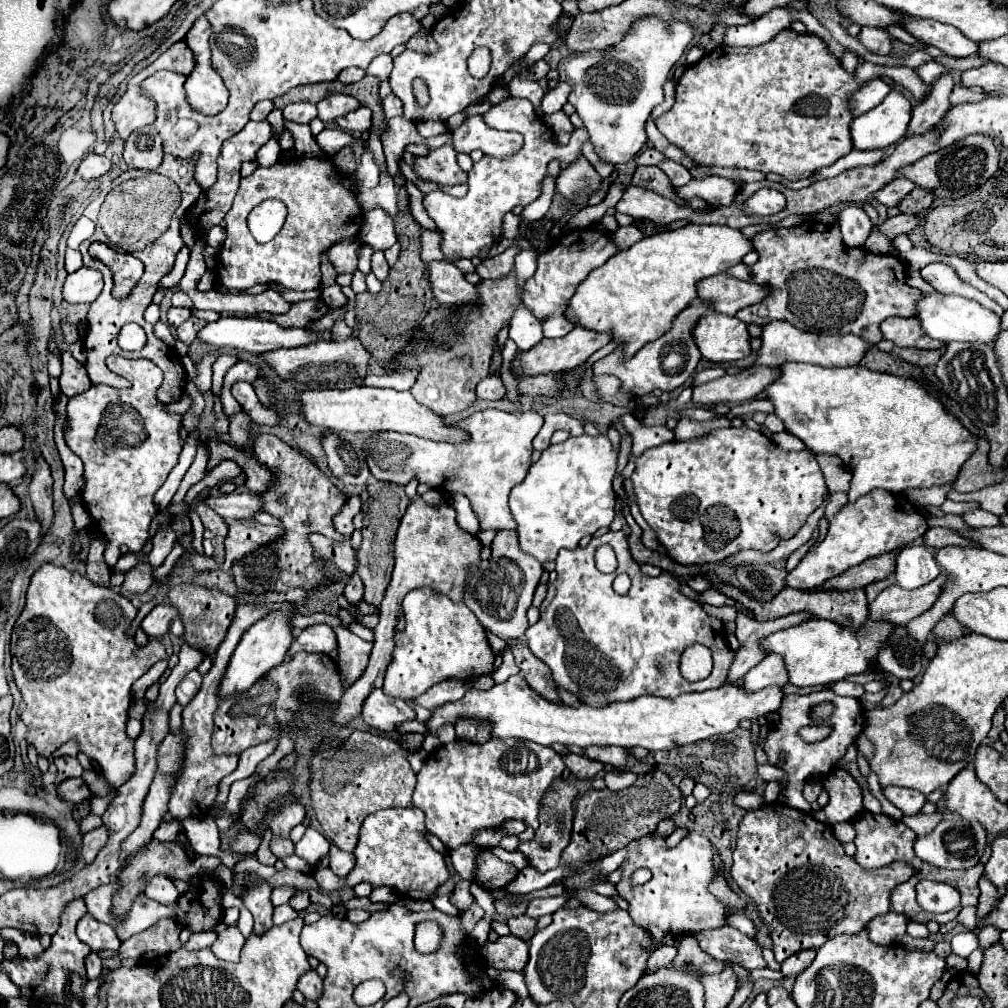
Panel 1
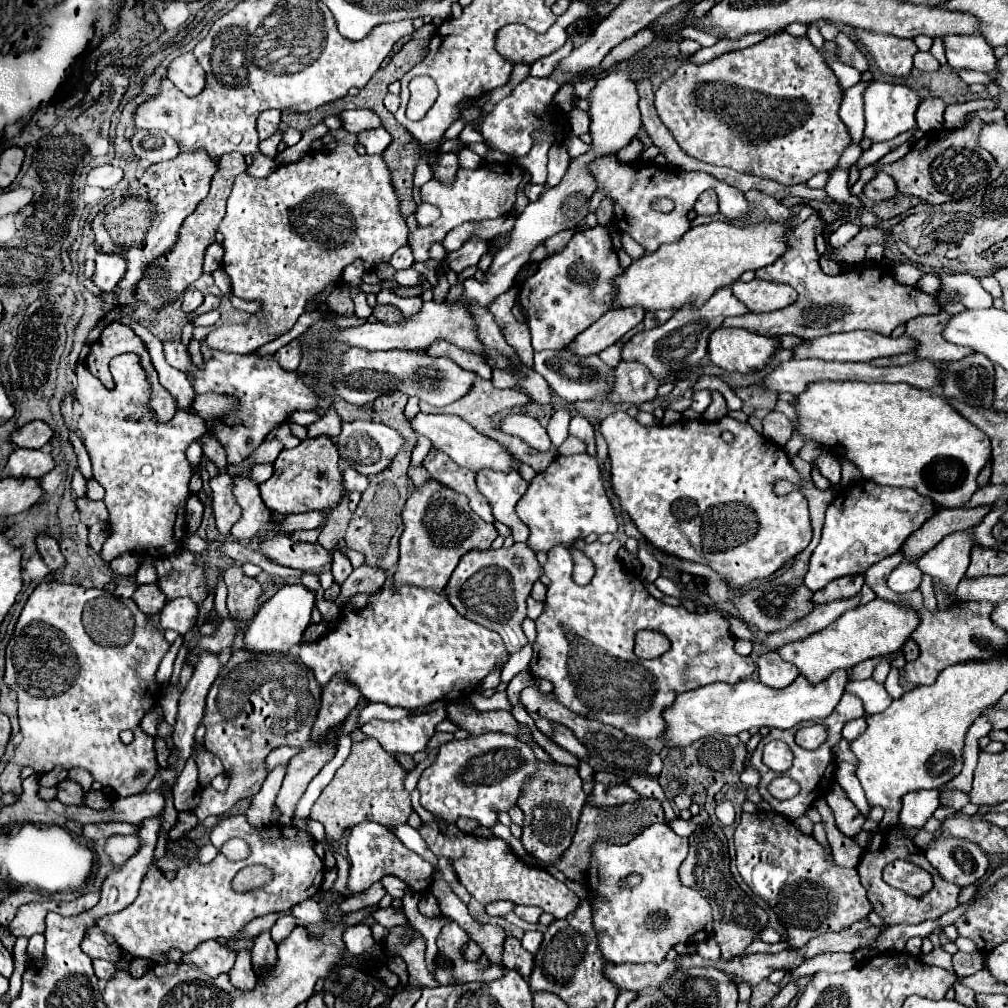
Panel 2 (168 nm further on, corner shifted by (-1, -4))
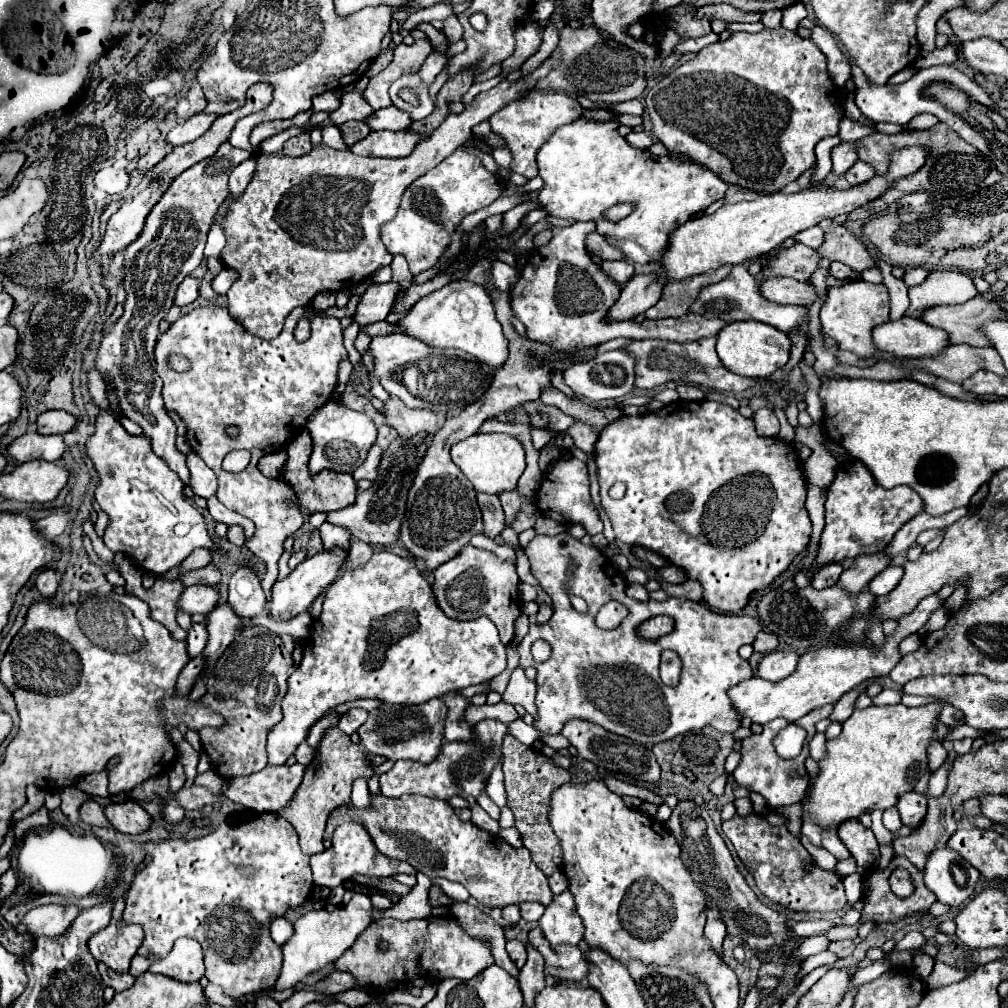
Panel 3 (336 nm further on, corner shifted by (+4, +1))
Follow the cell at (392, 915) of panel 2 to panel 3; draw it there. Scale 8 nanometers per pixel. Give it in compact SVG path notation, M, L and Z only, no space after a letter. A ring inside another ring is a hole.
M420 876L418 884L410 890L410 894L402 896L390 910L374 910L374 918L396 918L396 920L408 920L408 918L428 918L428 912L432 912L432 906L428 904L428 888L430 878Z

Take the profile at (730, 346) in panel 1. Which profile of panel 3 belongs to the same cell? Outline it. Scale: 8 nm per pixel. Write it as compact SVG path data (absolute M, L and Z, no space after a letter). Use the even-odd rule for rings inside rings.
M748 320L748 322L732 322L732 324L724 326L718 332L716 352L722 360L722 364L730 372L748 376L748 378L768 378L770 374L774 374L788 362L790 346L792 344L790 344L788 334L780 332L778 328L772 328L770 324Z

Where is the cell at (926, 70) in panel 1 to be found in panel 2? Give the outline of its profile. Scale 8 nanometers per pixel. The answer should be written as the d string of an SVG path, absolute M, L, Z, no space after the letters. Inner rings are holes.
M955 69L955 73L969 85L969 83L983 83L983 85L987 85L989 87L989 75L987 73L977 73L977 71L969 71L969 69Z

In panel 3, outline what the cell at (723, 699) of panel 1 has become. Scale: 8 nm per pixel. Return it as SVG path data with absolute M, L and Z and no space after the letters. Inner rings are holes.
M928 596L924 598L916 608L914 612L910 612L908 616L902 616L898 620L898 628L892 636L886 636L884 640L884 646L880 650L876 650L874 646L866 646L866 644L860 644L860 642L846 642L846 644L834 644L834 646L822 646L818 650L810 650L806 654L800 656L800 662L798 662L798 668L794 674L790 674L788 678L772 684L772 682L766 682L758 676L752 676L750 680L730 688L730 698L732 698L732 704L736 706L736 710L750 718L752 722L756 724L766 724L774 718L786 718L788 722L794 722L798 718L802 718L804 714L808 714L812 708L820 708L824 704L834 704L838 702L838 698L860 686L862 682L866 680L880 680L884 676L890 674L890 670L902 660L902 654L898 650L900 642L906 638L906 634L914 634L918 632L928 616L940 606L940 600L938 596Z

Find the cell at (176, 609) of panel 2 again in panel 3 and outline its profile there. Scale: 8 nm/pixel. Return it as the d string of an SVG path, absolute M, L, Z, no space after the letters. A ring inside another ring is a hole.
M196 584L190 586L182 592L180 600L178 600L178 610L184 610L188 614L210 614L216 604L218 604L220 592L214 586L206 586L206 584Z

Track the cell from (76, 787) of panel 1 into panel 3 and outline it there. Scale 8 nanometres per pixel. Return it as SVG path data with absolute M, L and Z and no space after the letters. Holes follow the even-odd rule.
M134 802L110 804L104 810L106 810L106 818L112 822L112 826L124 834L142 834L142 832L154 828L152 816Z

